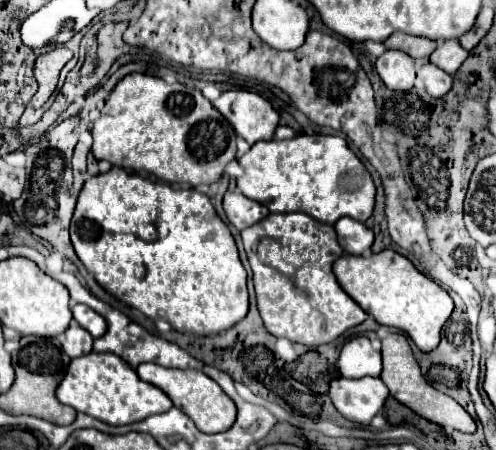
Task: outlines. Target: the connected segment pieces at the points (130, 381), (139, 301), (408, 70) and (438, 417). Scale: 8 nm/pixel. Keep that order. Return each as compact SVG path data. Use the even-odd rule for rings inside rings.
M96 351L70 361L68 373L58 385L56 397L60 403L70 405L76 411L92 415L110 425L136 423L150 415L164 413L172 407L170 397L158 387L152 387L152 383L142 381L122 357L114 353L96 353Z
M112 167L108 173L86 179L86 183L84 183L80 195L78 195L78 205L76 205L76 211L74 211L74 217L72 217L72 225L70 225L70 237L72 237L72 245L76 249L78 259L84 263L88 273L94 275L98 285L102 285L110 295L126 301L130 307L142 311L150 319L168 321L172 325L172 329L176 329L176 331L196 333L196 335L212 335L212 333L220 333L224 329L230 329L232 325L236 325L248 313L246 271L244 271L244 267L240 263L238 249L236 249L236 243L232 239L232 233L230 233L228 225L218 217L218 213L216 213L214 205L210 203L208 195L204 195L204 193L200 193L196 189L172 189L170 185L152 183L148 179L142 179L142 177L138 177L136 173L132 173L128 169Z
M386 51L376 61L376 71L384 85L394 91L408 91L416 79L414 59L404 51Z
M392 333L382 341L382 359L384 359L384 371L380 375L380 379L384 379L386 387L390 389L390 395L394 399L398 399L402 405L410 407L414 413L422 415L424 419L442 425L442 427L454 427L462 433L474 433L476 431L476 423L474 419L466 413L466 409L462 405L458 405L452 397L440 393L438 389L434 389L432 385L428 385L422 377L420 365L412 355L412 349L408 345L408 339L402 333Z

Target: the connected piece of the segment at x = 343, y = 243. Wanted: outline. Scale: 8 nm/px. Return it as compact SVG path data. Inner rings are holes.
M342 217L340 221L336 221L334 225L336 233L338 233L338 241L340 247L344 249L344 253L348 255L362 255L366 249L372 247L374 243L374 233L370 227L366 227L364 223L350 219L350 217Z

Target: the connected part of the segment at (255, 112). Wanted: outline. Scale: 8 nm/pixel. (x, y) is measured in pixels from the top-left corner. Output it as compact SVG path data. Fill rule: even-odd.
M232 89L222 93L214 101L214 107L230 121L234 131L240 137L244 137L250 145L274 139L280 115L258 93Z

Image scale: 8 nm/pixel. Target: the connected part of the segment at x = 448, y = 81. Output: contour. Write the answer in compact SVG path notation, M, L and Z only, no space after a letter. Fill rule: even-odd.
M426 63L418 69L418 79L424 83L428 95L432 95L434 99L446 95L452 89L452 77L432 63Z

